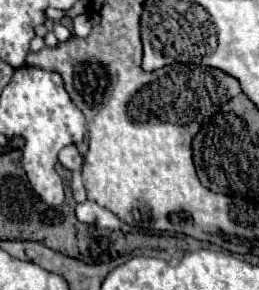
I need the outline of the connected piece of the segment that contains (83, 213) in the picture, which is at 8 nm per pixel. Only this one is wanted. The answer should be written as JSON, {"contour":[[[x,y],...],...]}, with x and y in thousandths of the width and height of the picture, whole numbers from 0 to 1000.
{"contour":[[[359,693],[305,700],[290,721],[290,741],[313,769],[336,769],[336,776],[375,776],[375,783],[429,790],[429,797],[452,797],[467,783],[459,748],[444,748],[429,728],[398,721],[390,707],[375,707]]]}

